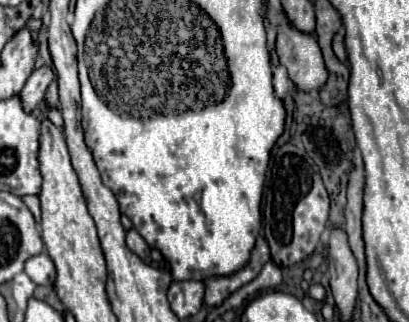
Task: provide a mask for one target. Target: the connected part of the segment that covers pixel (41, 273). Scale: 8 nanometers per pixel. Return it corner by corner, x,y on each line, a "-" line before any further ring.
39,253
25,261
25,273
37,285
53,285
55,281
55,265
47,253

